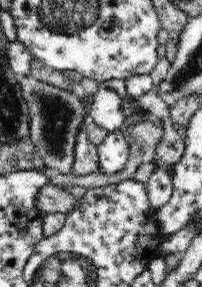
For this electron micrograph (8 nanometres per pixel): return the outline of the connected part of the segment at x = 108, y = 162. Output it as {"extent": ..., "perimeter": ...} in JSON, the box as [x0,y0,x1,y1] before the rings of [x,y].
{"extent":[97,132,130,175],"perimeter":[[[122,132],[108,133],[97,146],[100,175],[112,175],[122,172],[129,159],[130,145]]]}

